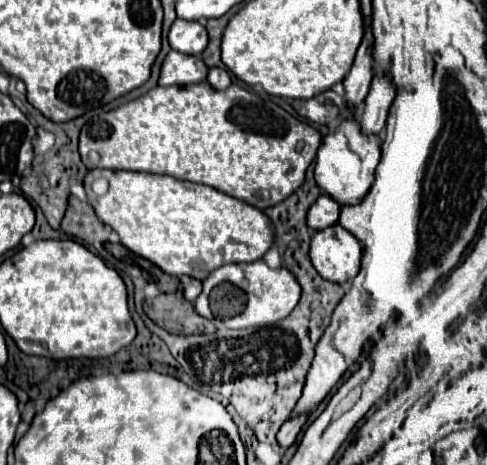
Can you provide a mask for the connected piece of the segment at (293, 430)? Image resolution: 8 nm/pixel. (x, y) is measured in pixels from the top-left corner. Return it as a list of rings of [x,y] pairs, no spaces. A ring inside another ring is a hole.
[[[298,415],[298,417],[288,419],[282,425],[282,429],[278,431],[278,443],[280,443],[282,449],[286,449],[288,445],[292,445],[296,441],[296,437],[298,437],[298,433],[300,433],[300,429],[306,421],[308,421],[308,415]]]

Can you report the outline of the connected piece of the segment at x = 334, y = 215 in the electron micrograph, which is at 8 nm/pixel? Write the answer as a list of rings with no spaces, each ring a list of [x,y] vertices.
[[[322,193],[320,199],[308,211],[308,225],[310,225],[310,229],[318,231],[318,229],[334,225],[338,221],[338,211],[340,211],[340,205],[330,195]]]

